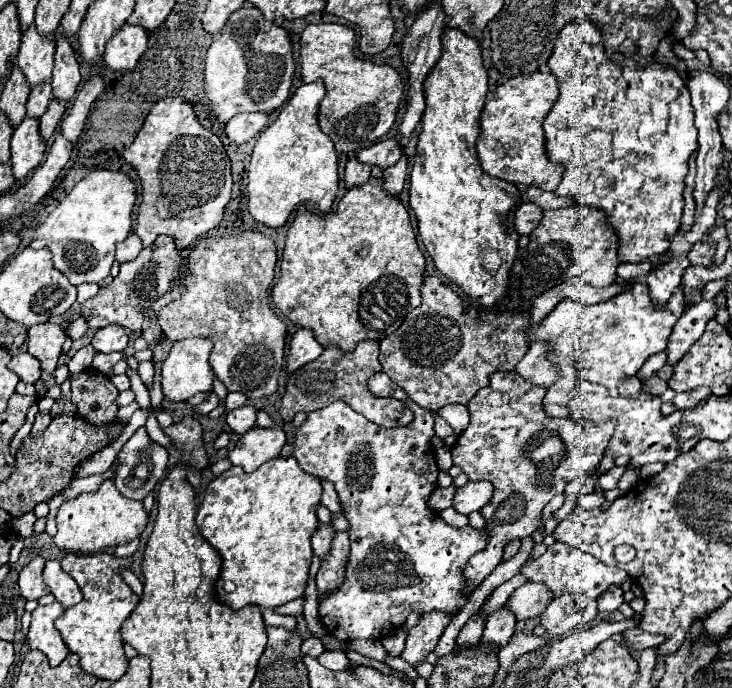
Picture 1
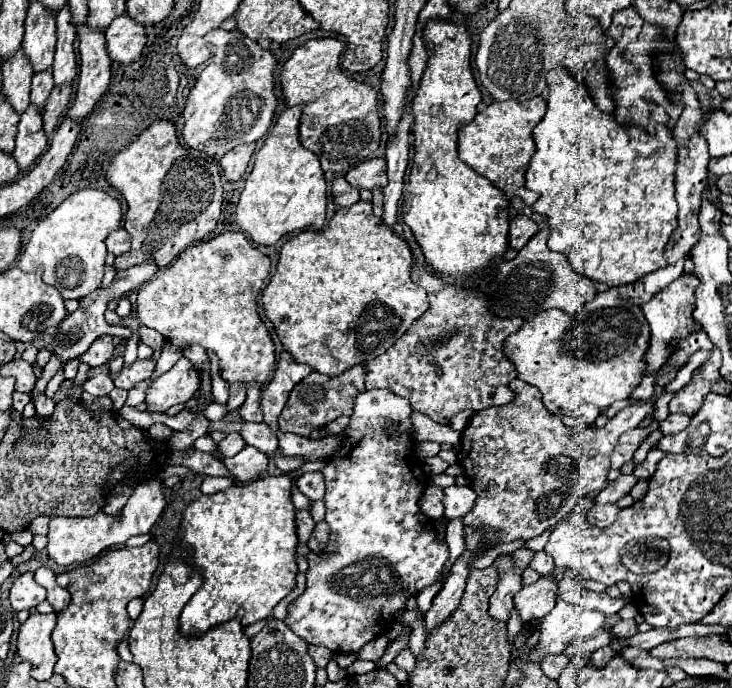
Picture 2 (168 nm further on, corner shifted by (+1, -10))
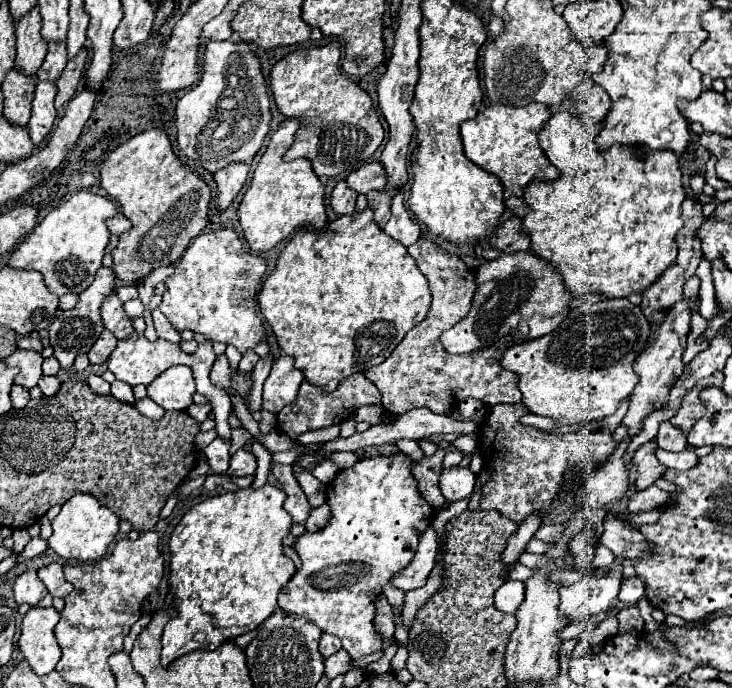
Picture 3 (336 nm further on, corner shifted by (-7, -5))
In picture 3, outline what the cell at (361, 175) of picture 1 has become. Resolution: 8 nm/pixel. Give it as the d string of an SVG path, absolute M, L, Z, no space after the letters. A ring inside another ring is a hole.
M339 181L331 193L331 207L339 215L351 215L355 211L355 201L357 201L357 193L349 189L345 181Z

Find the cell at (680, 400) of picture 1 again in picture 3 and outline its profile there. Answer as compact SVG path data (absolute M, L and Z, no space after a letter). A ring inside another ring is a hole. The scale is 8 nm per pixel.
M665 421L661 423L657 433L657 445L661 445L661 449L667 449L667 451L683 451L687 447L687 437L677 425L673 425L671 421Z

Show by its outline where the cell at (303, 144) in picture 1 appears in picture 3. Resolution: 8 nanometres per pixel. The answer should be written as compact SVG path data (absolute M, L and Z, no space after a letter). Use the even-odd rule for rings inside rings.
M285 119L271 135L269 145L257 163L251 185L239 205L239 223L243 235L253 251L269 251L279 241L293 235L297 229L313 227L321 229L327 221L325 213L325 187L315 175L309 159L283 161L285 151L293 143L293 135L299 129L299 119Z

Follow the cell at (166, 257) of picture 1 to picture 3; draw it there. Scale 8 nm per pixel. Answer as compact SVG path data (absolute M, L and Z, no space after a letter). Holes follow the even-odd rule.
M101 267L95 275L95 281L79 295L79 303L69 311L61 311L57 315L57 319L51 323L51 327L49 327L51 347L55 349L55 357L57 357L57 361L61 363L63 369L71 369L77 355L89 353L93 343L105 331L105 325L103 325L103 319L101 319L101 305L109 295L115 293L115 281L117 281L117 275L113 273L113 269Z

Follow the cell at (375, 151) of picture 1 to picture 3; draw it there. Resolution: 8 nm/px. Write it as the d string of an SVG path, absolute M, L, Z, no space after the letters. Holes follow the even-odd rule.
M365 163L347 177L347 185L357 193L369 193L373 189L385 189L387 171L381 163Z

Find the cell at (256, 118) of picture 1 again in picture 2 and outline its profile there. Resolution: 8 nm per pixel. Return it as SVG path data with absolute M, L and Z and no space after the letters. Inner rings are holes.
M241 144L241 146L233 148L231 152L227 152L219 160L223 176L227 178L227 182L237 182L245 174L247 164L249 164L249 160L253 156L253 150L255 150L255 144Z

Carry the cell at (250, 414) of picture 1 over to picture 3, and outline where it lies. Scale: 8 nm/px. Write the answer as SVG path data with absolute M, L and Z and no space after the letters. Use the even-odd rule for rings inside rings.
M217 437L207 449L205 449L205 455L207 455L207 461L209 461L209 475L211 473L225 473L229 469L229 449L231 449L231 439L223 439L223 437Z

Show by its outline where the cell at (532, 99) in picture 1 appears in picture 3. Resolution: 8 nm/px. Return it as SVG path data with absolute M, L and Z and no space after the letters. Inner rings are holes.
M535 101L525 107L489 105L483 111L479 111L475 119L469 119L461 125L461 141L465 155L481 169L497 175L507 191L511 191L517 197L523 197L523 191L529 185L529 181L541 177L557 179L557 169L549 163L537 141L537 133L549 117L549 107ZM551 171L555 171L555 175L551 175Z

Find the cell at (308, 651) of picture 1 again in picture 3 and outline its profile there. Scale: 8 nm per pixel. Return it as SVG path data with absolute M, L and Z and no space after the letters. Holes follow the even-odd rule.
M323 635L321 639L319 639L319 653L327 659L327 657L331 657L333 653L337 653L341 649L341 641L337 639L337 637L333 637L333 635Z

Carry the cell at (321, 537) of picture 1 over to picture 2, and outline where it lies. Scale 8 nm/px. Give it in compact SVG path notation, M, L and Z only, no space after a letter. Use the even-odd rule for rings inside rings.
M297 510L297 538L301 544L307 544L309 536L313 532L313 526L315 526L315 522L313 522L311 514L307 510Z

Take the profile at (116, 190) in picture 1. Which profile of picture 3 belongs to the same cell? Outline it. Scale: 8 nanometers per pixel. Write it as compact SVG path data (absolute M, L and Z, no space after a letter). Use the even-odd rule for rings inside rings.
M77 191L67 203L55 207L15 249L9 259L11 267L41 271L49 289L57 295L83 293L95 279L95 271L101 267L105 247L109 243L109 231L105 221L115 217L119 207L115 201L91 191Z

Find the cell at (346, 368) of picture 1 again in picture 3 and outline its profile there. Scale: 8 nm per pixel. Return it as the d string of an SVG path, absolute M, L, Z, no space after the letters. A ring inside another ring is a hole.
M353 373L351 377L341 381L335 391L325 391L325 389L321 389L321 387L317 387L305 379L299 387L295 403L291 407L285 405L279 411L279 415L277 415L279 429L283 433L287 433L291 439L297 439L301 433L329 427L333 423L343 423L347 417L351 417L363 405L379 405L379 403L381 403L381 393L371 381L367 381L365 373Z

